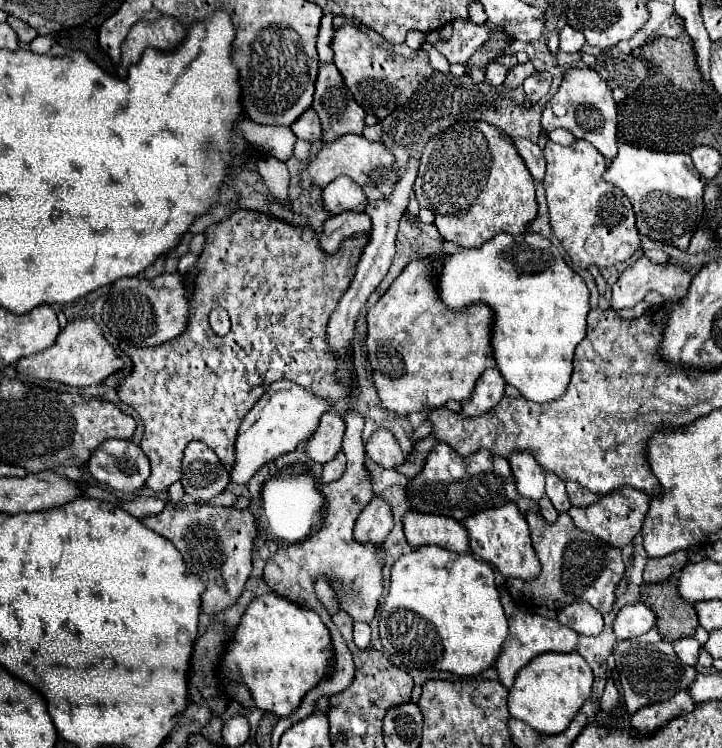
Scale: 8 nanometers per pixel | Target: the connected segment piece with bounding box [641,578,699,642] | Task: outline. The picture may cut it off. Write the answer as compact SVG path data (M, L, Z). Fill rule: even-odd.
M665 580L661 584L641 584L641 602L647 600L647 608L655 612L657 632L663 640L675 642L685 636L693 636L699 626L693 604L683 602L677 596L677 580Z

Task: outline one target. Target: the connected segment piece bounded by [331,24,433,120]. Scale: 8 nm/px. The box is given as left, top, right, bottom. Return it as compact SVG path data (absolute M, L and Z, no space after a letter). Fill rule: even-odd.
M345 24L335 30L335 36L331 40L331 50L335 54L333 64L339 68L345 86L355 96L355 102L367 114L375 114L379 120L391 114L399 104L409 102L417 86L433 74L433 68L429 66L429 58L423 50L419 50L415 58L397 56L381 46L371 44L367 34L351 24Z

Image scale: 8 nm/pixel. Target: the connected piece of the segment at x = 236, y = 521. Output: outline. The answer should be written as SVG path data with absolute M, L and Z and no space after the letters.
M181 504L167 506L161 514L153 514L141 520L149 530L169 538L181 552L187 570L197 574L207 586L201 594L201 612L217 614L237 602L245 582L251 574L251 550L257 536L255 518L249 510L211 506L211 504Z

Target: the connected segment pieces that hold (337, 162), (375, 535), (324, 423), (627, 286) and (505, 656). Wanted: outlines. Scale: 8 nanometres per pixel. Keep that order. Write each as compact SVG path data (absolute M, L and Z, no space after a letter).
M349 134L349 136L341 136L339 140L335 140L331 144L325 144L319 150L319 154L311 162L307 162L307 166L301 172L299 182L305 190L311 190L311 188L323 190L337 176L347 174L347 176L355 176L355 182L359 186L377 186L379 182L383 182L389 176L393 164L395 164L395 158L381 142L369 142L369 140L363 140L361 136Z
M373 498L363 512L359 514L355 522L353 536L359 544L373 544L373 546L383 546L385 538L389 536L393 528L393 516L391 508L383 498Z
M325 412L319 420L319 426L311 434L311 438L305 442L305 454L313 462L325 464L341 450L343 440L343 420L337 412Z
M643 256L635 264L631 264L625 272L621 272L621 276L617 278L617 282L613 284L613 290L611 290L611 308L617 310L617 312L623 310L623 308L635 308L645 298L645 294L649 290L659 292L667 302L679 300L679 298L683 298L687 294L689 282L691 282L691 274L685 268L679 268L679 266L673 266L673 264L659 266L659 264L649 262L647 256Z
M515 608L511 618L509 618L509 636L503 642L501 654L499 654L497 662L495 662L499 682L505 688L511 688L517 672L523 666L527 666L529 660L533 660L535 656L545 654L545 652L573 652L577 648L577 638L579 636L571 628L559 624L557 620L549 620L549 618L543 618L543 616L537 616L537 614L529 614L529 612L521 610L521 608Z

